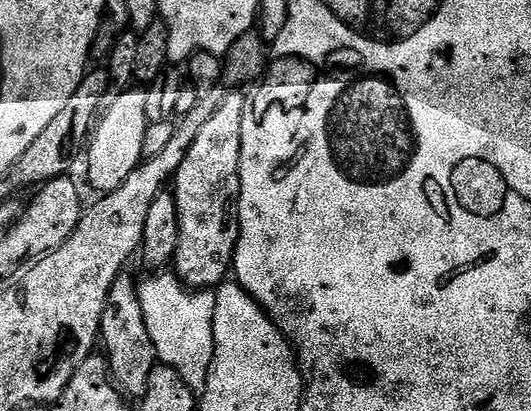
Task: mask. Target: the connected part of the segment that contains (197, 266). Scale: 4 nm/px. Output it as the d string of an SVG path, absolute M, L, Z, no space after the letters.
M236 88L227 92L229 94L224 99L216 102L216 110L198 132L194 144L190 144L186 160L182 160L174 179L174 193L178 204L178 248L174 259L174 273L185 286L193 290L212 290L229 277L236 241L240 235L240 161L242 116L246 98Z

